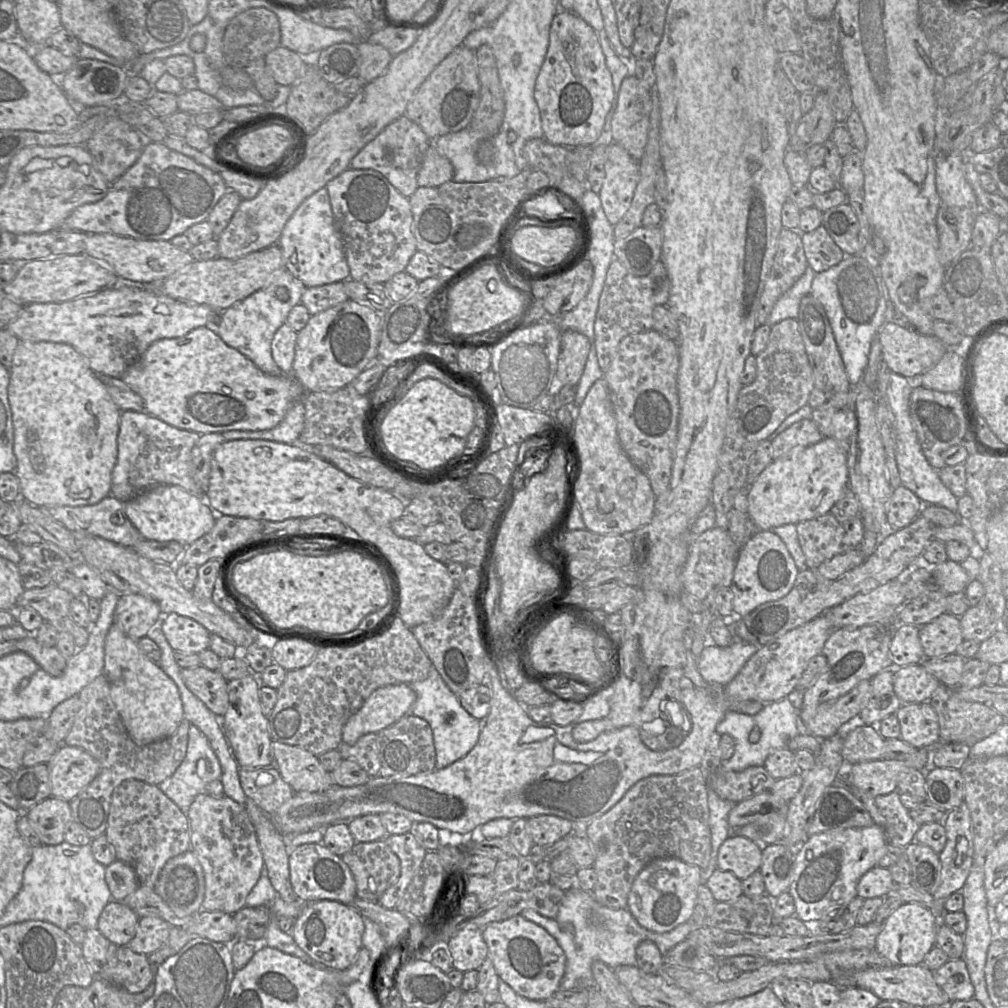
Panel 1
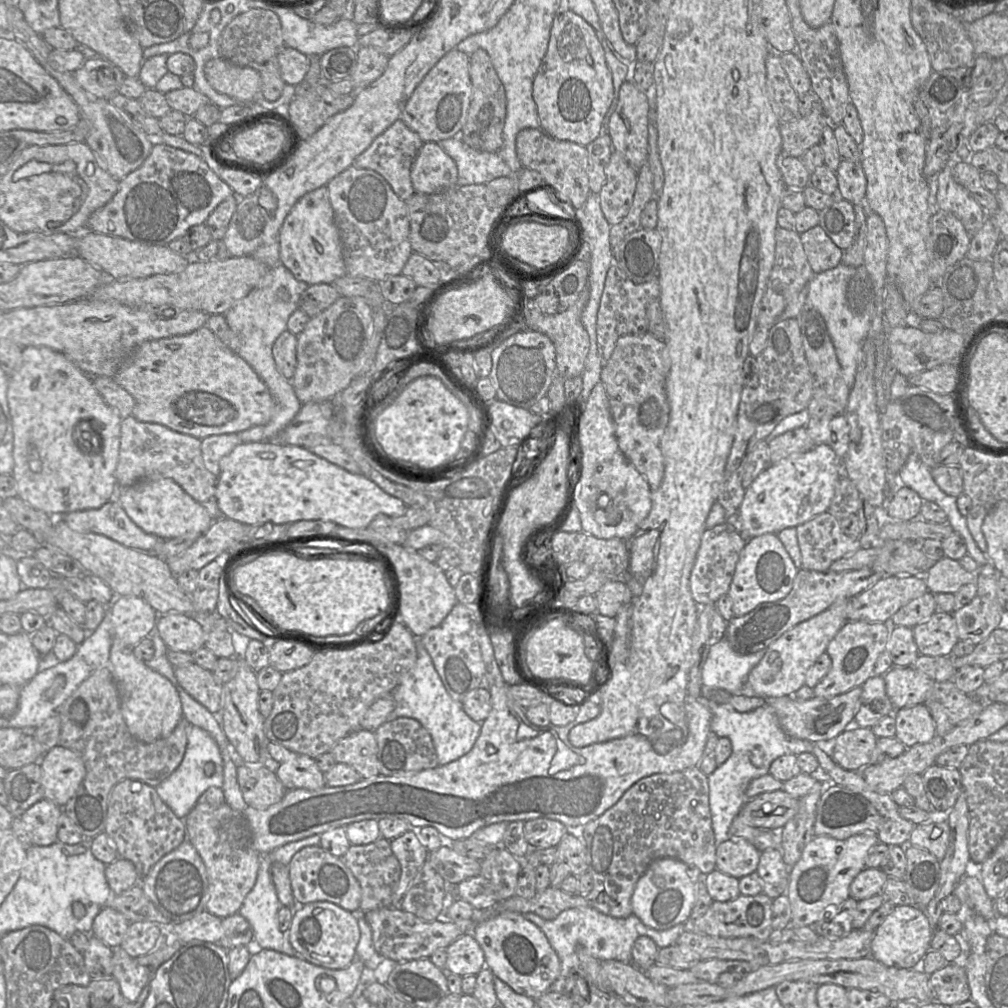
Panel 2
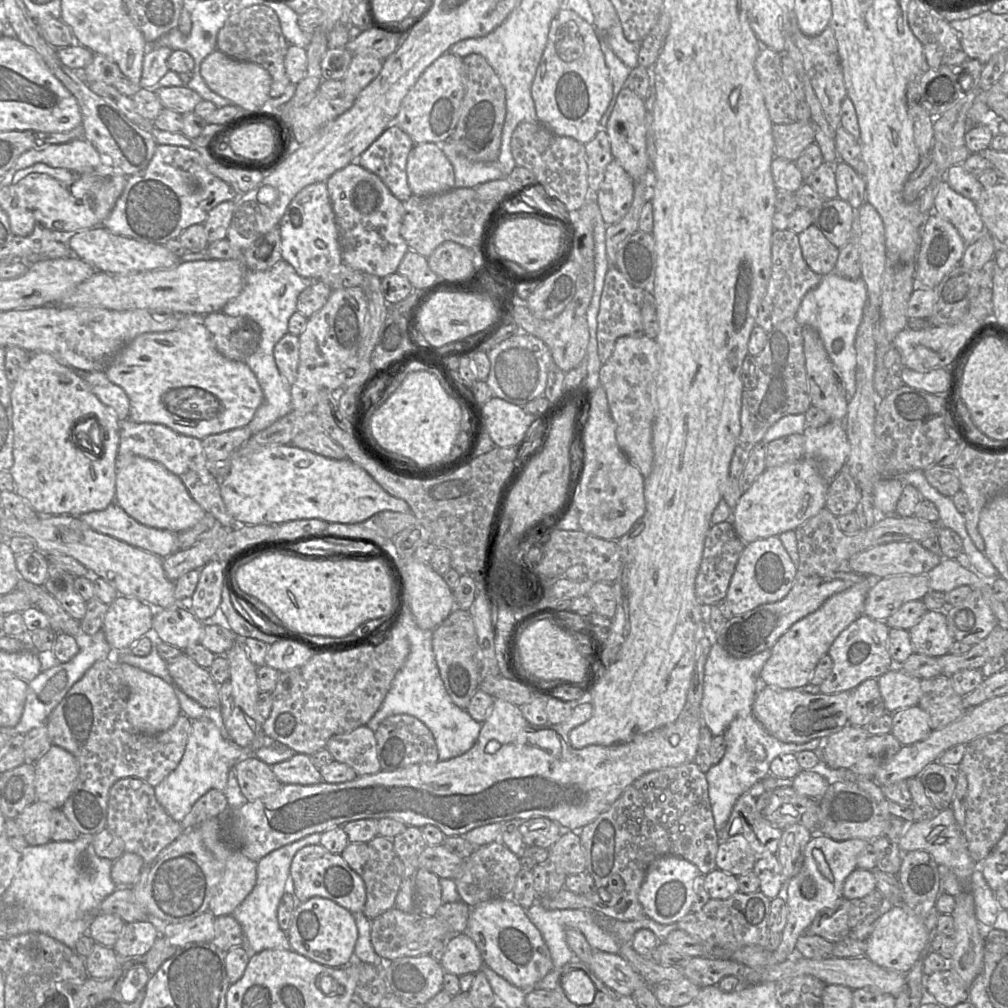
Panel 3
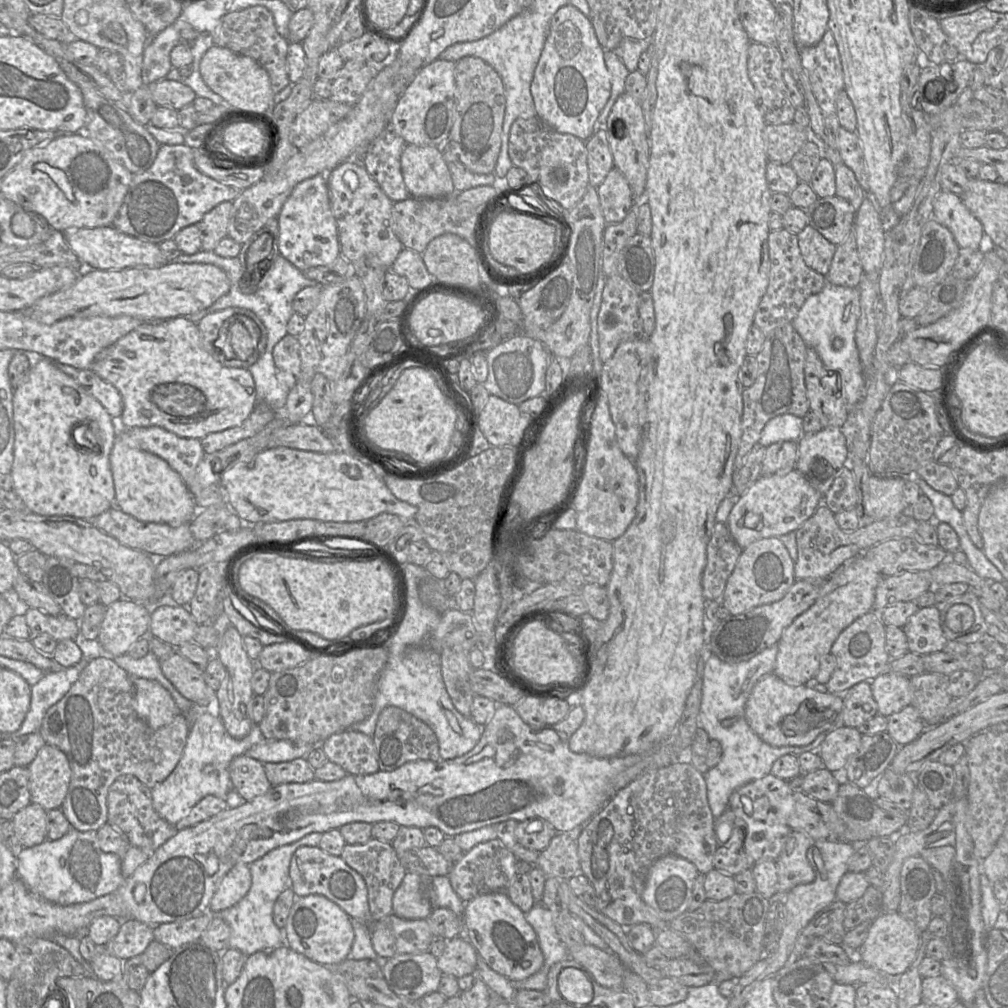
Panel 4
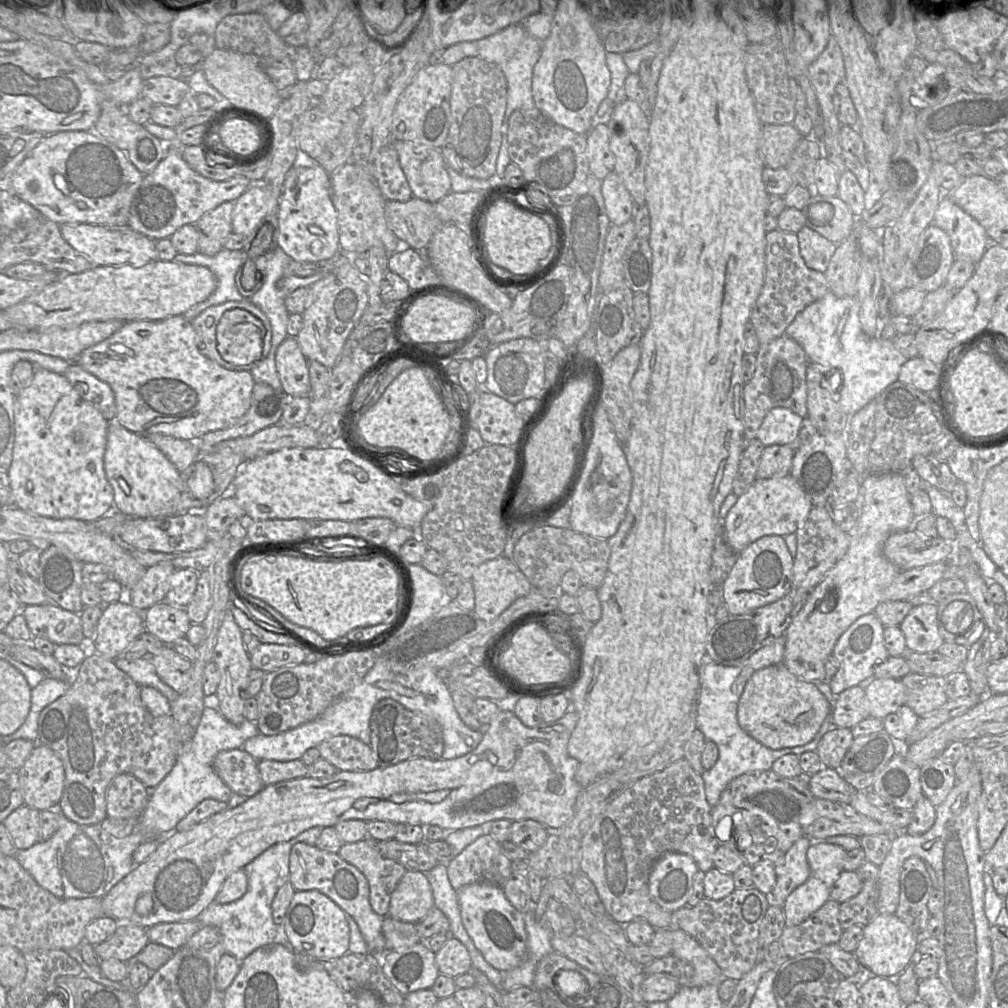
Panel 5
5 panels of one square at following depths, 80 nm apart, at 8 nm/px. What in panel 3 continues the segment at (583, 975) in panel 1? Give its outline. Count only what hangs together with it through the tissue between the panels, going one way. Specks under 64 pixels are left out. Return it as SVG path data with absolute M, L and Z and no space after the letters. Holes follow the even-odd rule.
M537 901L526 910L526 915L540 931L550 951L553 962L552 970L534 986L534 989L544 990L554 990L557 986L559 976L562 973L562 968L566 964L578 960L566 942L566 930L568 928L578 929L585 936L587 942L593 949L612 954L619 954L620 947L623 943L632 942L634 934L639 929L646 928L651 930L656 935L659 942L664 942L667 936L678 928L677 923L660 924L648 917L635 921L620 921L598 911L582 909L547 910Z

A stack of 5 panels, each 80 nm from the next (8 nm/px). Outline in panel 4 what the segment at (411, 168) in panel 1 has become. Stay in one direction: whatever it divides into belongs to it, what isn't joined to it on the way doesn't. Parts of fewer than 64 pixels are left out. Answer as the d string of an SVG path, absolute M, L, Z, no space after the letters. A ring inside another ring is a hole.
M389 128L374 141L362 159L362 164L369 175L393 202L403 201L410 197L401 172L401 155L405 146L405 140Z

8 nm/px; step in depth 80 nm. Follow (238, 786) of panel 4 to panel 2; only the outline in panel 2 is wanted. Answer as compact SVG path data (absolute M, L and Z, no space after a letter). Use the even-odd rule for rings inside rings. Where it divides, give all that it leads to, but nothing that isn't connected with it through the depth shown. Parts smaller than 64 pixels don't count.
M238 764L237 781L248 806L263 810L283 798L287 789L274 772L263 764Z

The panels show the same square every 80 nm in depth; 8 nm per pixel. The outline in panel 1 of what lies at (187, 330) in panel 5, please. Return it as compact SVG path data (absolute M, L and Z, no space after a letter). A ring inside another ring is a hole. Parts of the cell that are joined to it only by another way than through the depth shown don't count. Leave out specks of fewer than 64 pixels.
M206 326L198 327L182 337L154 342L121 379L142 397L145 412L174 427L201 435L229 430L271 429L282 421L292 404L302 400L306 394L301 383L291 374L271 375L263 372Z

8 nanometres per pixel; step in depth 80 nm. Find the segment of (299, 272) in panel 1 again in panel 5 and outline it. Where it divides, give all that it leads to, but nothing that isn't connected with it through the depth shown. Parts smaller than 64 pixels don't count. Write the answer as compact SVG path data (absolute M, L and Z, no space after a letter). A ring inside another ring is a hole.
M299 150L298 160L288 170L284 178L277 216L279 225L278 245L294 261L327 261L340 252L337 212L331 199L330 174L314 159L307 155L301 155Z

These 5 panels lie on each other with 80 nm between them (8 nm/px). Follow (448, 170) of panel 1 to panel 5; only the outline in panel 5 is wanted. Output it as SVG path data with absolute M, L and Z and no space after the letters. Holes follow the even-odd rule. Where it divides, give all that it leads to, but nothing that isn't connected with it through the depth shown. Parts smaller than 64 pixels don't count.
M392 141L413 197L436 203L451 192L451 181L439 148L411 141Z

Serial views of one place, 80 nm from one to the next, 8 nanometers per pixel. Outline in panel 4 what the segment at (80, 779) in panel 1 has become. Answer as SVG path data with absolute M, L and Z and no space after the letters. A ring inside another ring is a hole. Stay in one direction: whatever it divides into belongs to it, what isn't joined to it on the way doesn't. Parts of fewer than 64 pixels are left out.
M45 744L27 768L31 802L39 804L46 811L60 808L71 777L65 753L56 746Z

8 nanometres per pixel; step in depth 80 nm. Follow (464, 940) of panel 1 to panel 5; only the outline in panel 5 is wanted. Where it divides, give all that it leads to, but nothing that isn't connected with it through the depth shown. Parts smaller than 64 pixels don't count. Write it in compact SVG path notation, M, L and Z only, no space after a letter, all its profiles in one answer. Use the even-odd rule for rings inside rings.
M449 937L435 956L439 972L452 978L468 973L473 968L467 948L454 937Z

